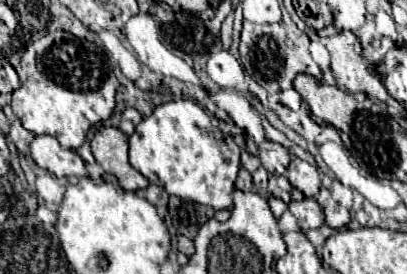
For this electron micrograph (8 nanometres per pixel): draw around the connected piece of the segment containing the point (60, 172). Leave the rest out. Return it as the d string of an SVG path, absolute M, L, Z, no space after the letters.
M35 136L31 142L31 156L35 164L57 178L83 178L87 176L85 162L75 150L61 148L53 136Z

